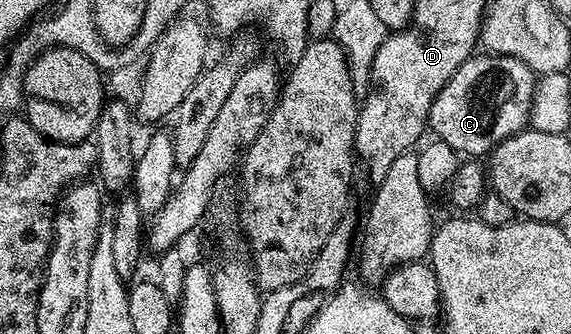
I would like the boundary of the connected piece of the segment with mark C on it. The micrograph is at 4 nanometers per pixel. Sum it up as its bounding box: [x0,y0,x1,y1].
[428,52,536,156]

